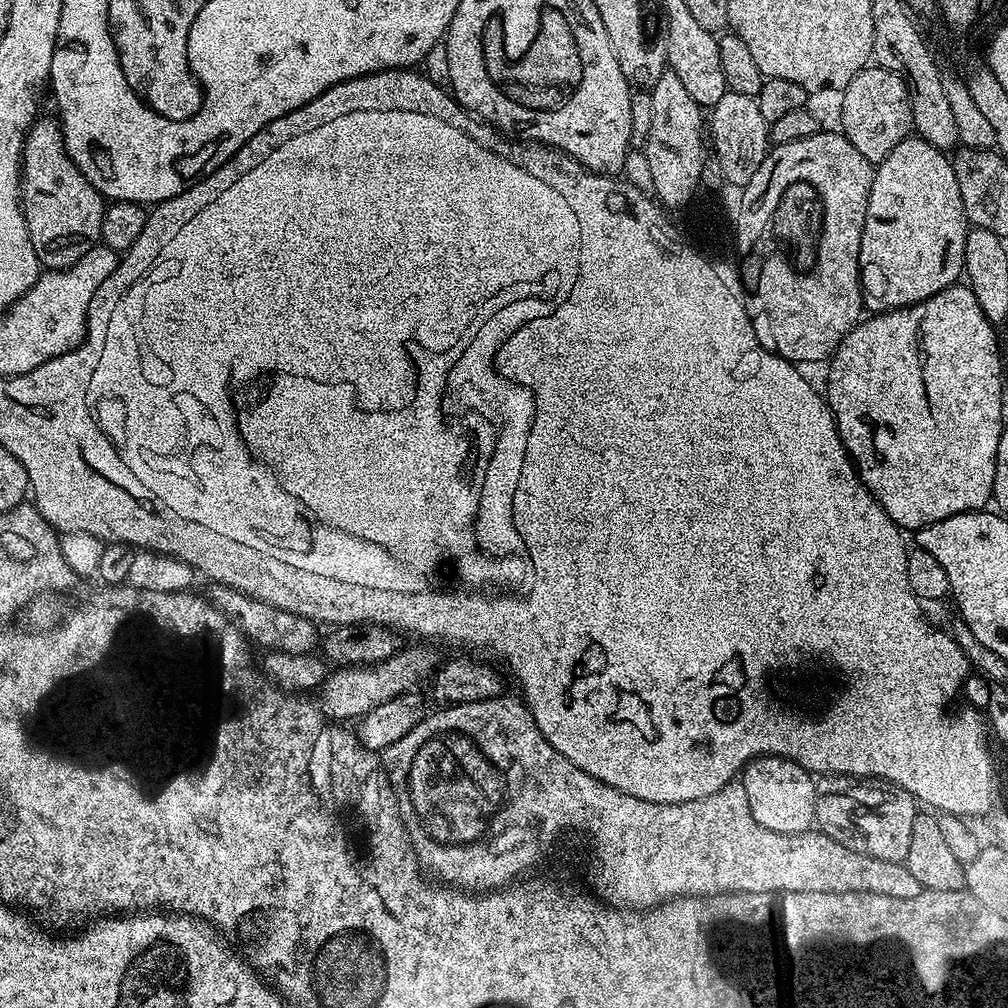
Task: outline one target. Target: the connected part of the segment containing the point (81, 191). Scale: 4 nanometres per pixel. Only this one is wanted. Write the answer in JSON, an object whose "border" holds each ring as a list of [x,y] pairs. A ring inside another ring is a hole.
{"border":[[[37,119],[24,138],[22,207],[30,242],[34,246],[34,254],[38,254],[40,263],[45,269],[59,270],[74,266],[74,262],[81,260],[91,248],[101,243],[100,231],[106,201],[68,156],[68,152],[64,149],[64,133],[61,125],[55,119],[52,120]]]}

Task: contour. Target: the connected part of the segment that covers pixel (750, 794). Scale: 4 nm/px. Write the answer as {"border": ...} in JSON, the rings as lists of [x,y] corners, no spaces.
{"border":[[[757,756],[745,766],[742,783],[746,790],[746,802],[750,802],[750,814],[754,814],[754,822],[758,826],[766,826],[766,830],[774,830],[778,834],[798,834],[807,832],[813,827],[816,819],[816,798],[818,784],[815,784],[813,773],[807,772],[798,762],[787,760],[781,756]]]}

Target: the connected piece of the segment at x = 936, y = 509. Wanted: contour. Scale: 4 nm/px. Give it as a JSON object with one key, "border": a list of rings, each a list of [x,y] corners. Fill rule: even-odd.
{"border":[[[957,282],[952,285],[951,288],[942,290],[938,294],[934,294],[930,298],[926,298],[922,302],[912,304],[908,308],[893,308],[886,312],[877,312],[869,315],[868,317],[861,319],[860,323],[855,328],[851,328],[846,334],[846,338],[842,338],[842,342],[836,348],[836,351],[832,353],[830,357],[830,365],[832,369],[828,372],[828,392],[826,391],[827,399],[830,401],[830,407],[832,412],[836,416],[836,425],[840,431],[840,437],[842,442],[846,446],[848,455],[851,456],[853,464],[856,466],[856,473],[860,476],[862,481],[868,489],[876,496],[876,501],[882,506],[882,510],[886,510],[886,514],[890,514],[890,518],[898,525],[901,530],[919,530],[924,528],[927,524],[933,524],[934,522],[942,522],[946,518],[950,518],[956,514],[962,514],[963,512],[975,512],[983,509],[984,504],[993,499],[993,488],[995,486],[995,458],[998,454],[998,442],[999,436],[1002,434],[1006,427],[1006,421],[1004,421],[1004,380],[1000,377],[1000,344],[996,341],[997,329],[986,318],[986,314],[982,312],[982,306],[978,304],[978,298],[974,298],[971,288],[965,286],[963,283]]]}

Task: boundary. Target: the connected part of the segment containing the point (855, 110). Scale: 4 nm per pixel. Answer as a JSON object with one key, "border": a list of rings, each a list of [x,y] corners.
{"border":[[[869,66],[862,69],[845,86],[842,99],[844,99],[844,105],[840,108],[839,131],[852,143],[854,150],[858,150],[858,154],[862,154],[862,158],[873,162],[885,160],[890,154],[890,150],[894,150],[894,146],[898,146],[898,142],[908,139],[913,131],[911,100],[908,97],[908,88],[903,79],[898,74],[891,73],[890,70],[879,66]]]}

